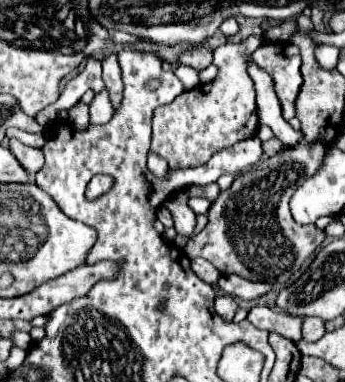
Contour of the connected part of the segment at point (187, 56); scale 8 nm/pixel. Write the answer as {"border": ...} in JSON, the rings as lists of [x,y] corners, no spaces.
{"border":[[[196,46],[196,48],[188,48],[178,56],[178,64],[180,66],[190,66],[194,70],[204,70],[212,64],[212,48],[210,46]]]}

